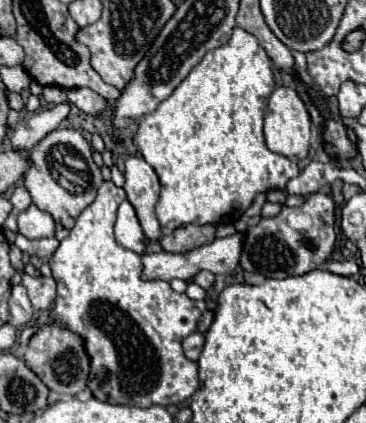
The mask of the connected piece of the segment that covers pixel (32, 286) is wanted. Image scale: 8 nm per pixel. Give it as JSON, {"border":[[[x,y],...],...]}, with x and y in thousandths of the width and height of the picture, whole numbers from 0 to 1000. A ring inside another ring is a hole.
{"border":[[[63,643],[57,671],[74,681],[79,709],[96,733],[128,733],[145,719],[145,709],[150,709],[150,662],[145,657],[123,657],[123,652],[96,657],[96,652],[74,652]]]}

